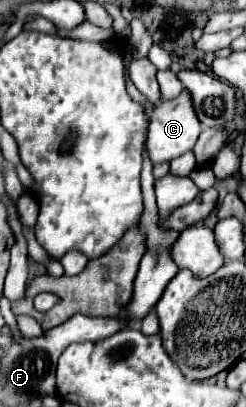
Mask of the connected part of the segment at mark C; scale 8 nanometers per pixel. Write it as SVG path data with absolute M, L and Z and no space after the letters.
M183 90L177 98L161 102L153 114L149 124L149 136L147 136L147 154L151 158L151 164L171 162L171 158L177 158L189 150L193 150L197 138L201 134L201 122L195 116L191 96L187 90Z

